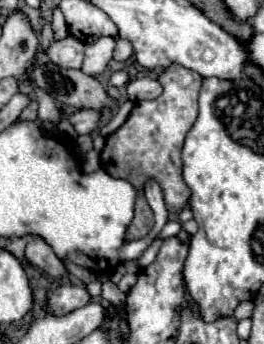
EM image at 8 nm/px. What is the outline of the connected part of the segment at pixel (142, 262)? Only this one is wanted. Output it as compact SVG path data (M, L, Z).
M157 238L157 240L155 240L155 242L145 250L145 254L139 258L139 266L141 266L141 268L149 266L149 264L155 260L155 256L157 256L157 252L159 252L161 244L163 244L163 238Z

